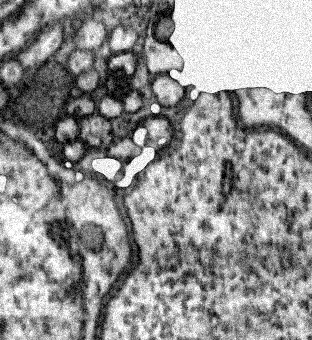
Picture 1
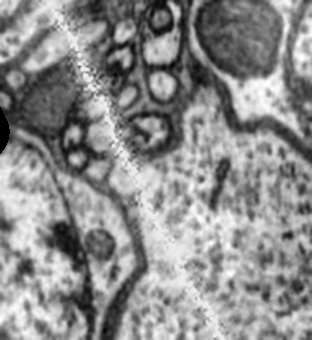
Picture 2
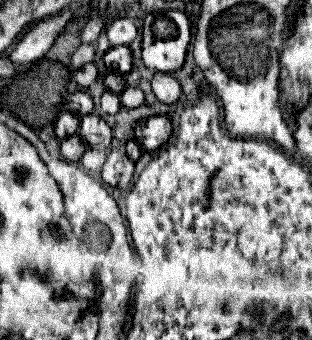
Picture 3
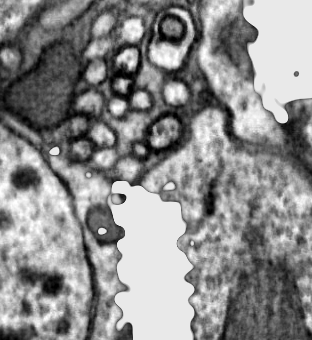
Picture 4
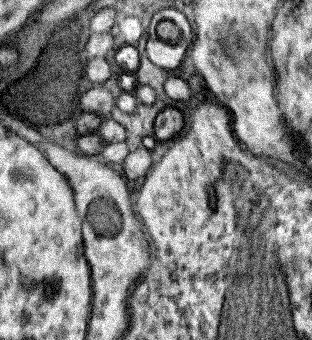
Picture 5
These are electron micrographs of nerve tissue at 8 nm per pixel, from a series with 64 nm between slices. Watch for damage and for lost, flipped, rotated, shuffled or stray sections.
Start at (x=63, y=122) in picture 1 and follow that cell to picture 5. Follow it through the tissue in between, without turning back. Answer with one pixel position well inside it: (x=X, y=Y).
(x=89, y=124)

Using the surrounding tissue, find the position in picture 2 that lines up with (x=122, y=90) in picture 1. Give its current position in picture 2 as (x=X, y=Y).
(x=115, y=86)

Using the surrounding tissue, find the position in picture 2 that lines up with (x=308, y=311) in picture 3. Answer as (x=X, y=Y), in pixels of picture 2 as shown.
(x=301, y=306)

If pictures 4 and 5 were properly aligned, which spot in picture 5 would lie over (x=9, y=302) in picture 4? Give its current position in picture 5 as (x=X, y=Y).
(x=10, y=312)

